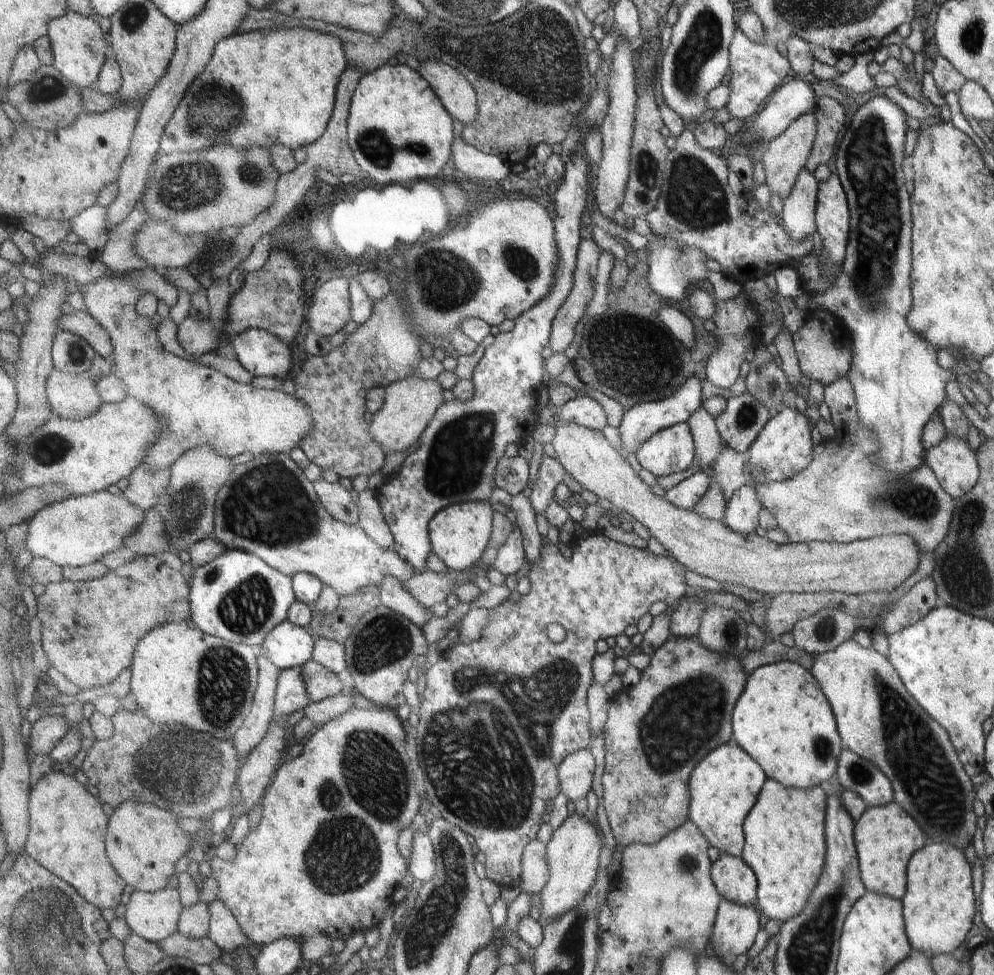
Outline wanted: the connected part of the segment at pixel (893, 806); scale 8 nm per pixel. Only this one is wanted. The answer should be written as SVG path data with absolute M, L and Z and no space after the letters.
M896 802L867 808L855 821L853 837L859 862L860 876L866 890L902 900L906 894L907 866L912 854L928 843L924 832Z

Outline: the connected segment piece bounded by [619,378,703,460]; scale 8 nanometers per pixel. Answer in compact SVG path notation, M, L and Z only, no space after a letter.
M690 378L678 394L674 394L672 398L666 398L666 400L640 403L627 411L624 415L622 425L619 428L622 431L622 444L624 448L620 450L622 456L629 459L630 455L638 456L640 448L650 440L654 438L658 432L666 430L667 428L676 426L677 424L689 423L694 412L703 406L702 404L702 385L698 378Z

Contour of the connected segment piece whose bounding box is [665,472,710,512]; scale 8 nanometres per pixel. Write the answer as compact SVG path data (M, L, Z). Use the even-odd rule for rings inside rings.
M697 472L668 490L665 497L674 506L694 512L694 506L705 496L709 485L710 477L704 472Z

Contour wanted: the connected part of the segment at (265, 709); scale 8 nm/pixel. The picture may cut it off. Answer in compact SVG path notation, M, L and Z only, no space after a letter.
M263 648L259 650L259 666L261 677L256 704L254 704L250 718L246 720L244 728L238 732L234 742L242 769L246 766L248 758L252 756L252 752L268 736L271 724L276 719L278 687L283 670L268 658Z

